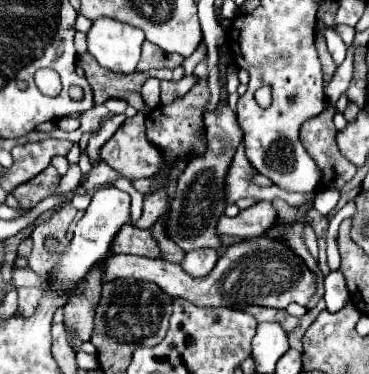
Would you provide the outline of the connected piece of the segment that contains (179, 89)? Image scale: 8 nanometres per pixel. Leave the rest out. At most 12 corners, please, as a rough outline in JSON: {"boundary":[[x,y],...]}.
{"boundary":[[195,75],[179,81],[161,81],[161,105],[185,95],[197,81]]}

